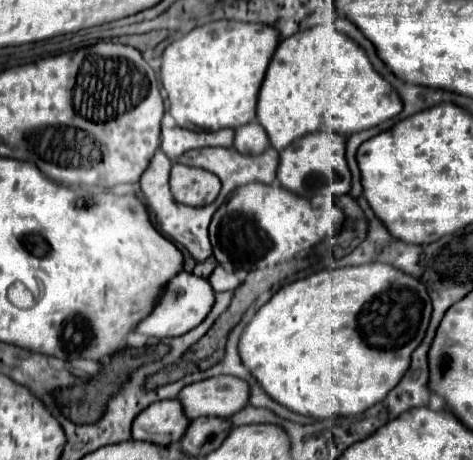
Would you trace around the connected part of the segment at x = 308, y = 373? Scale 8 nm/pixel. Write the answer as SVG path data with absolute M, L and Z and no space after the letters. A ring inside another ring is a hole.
M383 263L325 269L325 271L313 273L305 279L293 281L293 283L281 287L271 297L271 301L265 303L257 311L257 315L251 319L251 323L245 327L245 331L241 335L241 341L239 341L239 355L241 355L243 363L249 367L249 371L257 377L257 381L265 389L265 393L269 397L273 397L277 403L289 407L291 411L301 413L301 415L309 415L309 417L315 417L315 419L327 419L331 415L359 415L363 411L367 411L371 405L383 401L385 395L401 381L401 377L409 369L411 353L419 347L419 343L425 337L429 319L431 319L431 297L429 297L429 293L425 295L425 287L421 285L421 281L417 277L411 277L411 275L399 271L391 265L383 265Z

